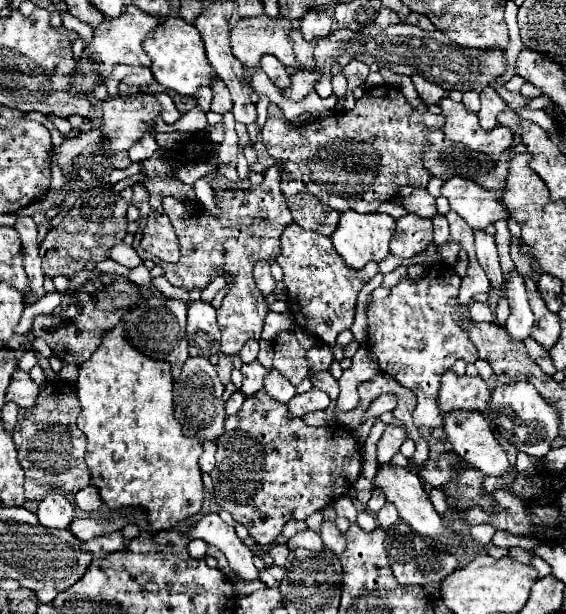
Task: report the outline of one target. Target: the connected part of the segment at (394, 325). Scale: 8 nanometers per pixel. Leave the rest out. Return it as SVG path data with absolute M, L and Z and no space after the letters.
M440 262L430 268L430 276L424 276L420 282L406 277L388 294L384 300L372 300L368 304L368 346L378 358L380 372L392 376L402 386L410 388L416 398L416 410L412 412L414 424L424 440L428 440L429 458L440 458L444 454L444 440L432 438L432 430L442 428L444 414L438 406L440 378L456 362L476 362L478 352L470 342L468 334L458 326L460 320L470 318L466 306L458 304L460 276L446 262Z

